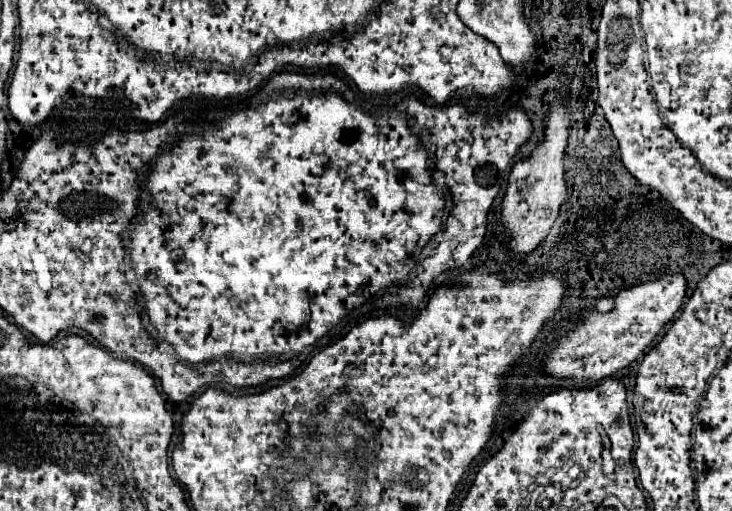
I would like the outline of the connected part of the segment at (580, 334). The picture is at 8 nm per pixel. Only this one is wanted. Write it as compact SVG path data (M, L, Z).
M667 275L659 281L649 281L619 291L611 311L587 313L575 331L555 343L555 349L547 355L547 373L555 377L573 377L579 381L599 381L627 367L649 347L663 325L673 319L675 311L681 307L685 289L687 285L683 275Z

